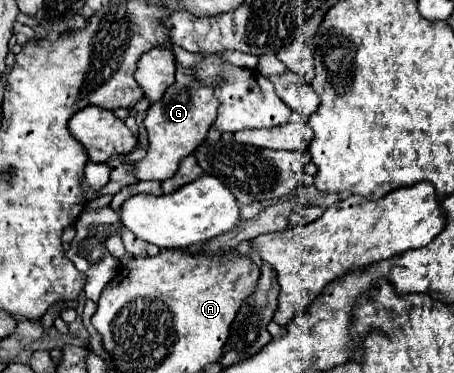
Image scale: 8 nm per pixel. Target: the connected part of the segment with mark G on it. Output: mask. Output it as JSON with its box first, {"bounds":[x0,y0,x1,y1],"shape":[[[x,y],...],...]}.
{"bounds":[131,64,219,180],"shape":[[[177,64],[177,78],[175,84],[171,84],[163,98],[149,106],[145,116],[145,128],[149,138],[147,156],[133,164],[131,172],[137,180],[167,180],[173,178],[181,158],[195,152],[195,148],[205,140],[209,128],[215,122],[219,102],[213,96],[213,90],[207,86],[201,86],[197,80],[191,78],[191,72]]]}

